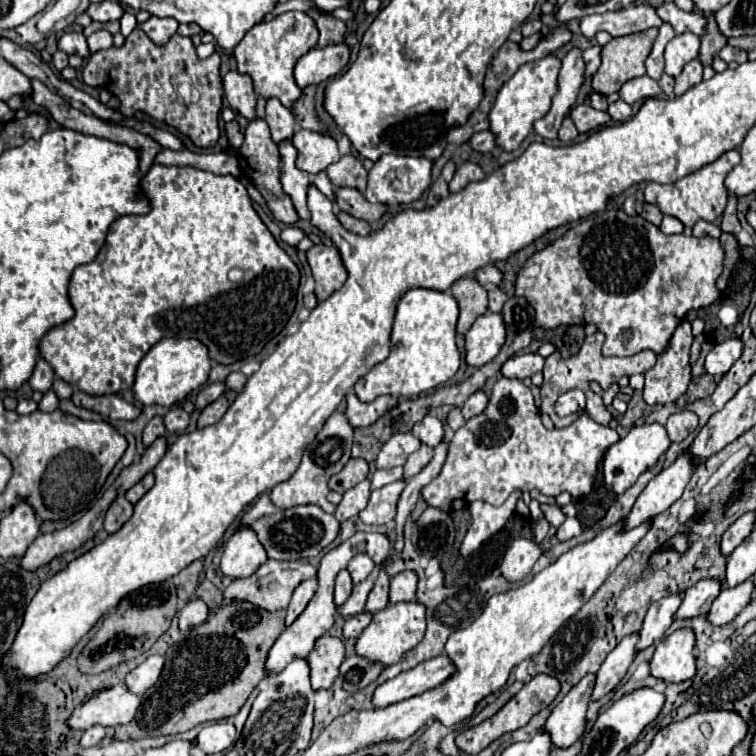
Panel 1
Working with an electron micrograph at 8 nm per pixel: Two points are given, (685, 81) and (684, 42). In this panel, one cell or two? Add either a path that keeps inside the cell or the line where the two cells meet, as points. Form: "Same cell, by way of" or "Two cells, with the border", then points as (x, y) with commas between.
Two cells, with the border (674, 79), (676, 77), (679, 77), (679, 74), (681, 74), (683, 68), (689, 62), (691, 62), (691, 60), (695, 60), (695, 58), (700, 57)

